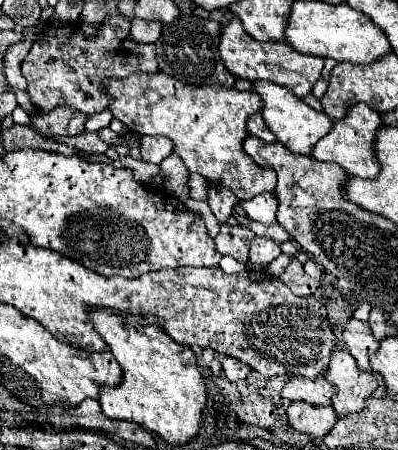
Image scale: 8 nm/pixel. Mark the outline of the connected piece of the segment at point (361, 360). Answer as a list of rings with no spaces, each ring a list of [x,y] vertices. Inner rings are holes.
[[[350,318],[346,328],[344,328],[344,340],[346,340],[348,352],[354,356],[358,368],[364,370],[364,372],[376,374],[370,368],[370,356],[376,354],[378,342],[374,342],[374,336],[370,334],[368,322],[360,322],[356,318]]]

